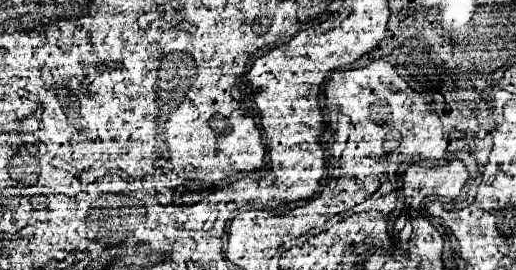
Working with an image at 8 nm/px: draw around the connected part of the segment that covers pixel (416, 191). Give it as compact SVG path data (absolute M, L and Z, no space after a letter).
M452 159L450 163L438 167L410 165L400 177L406 199L422 199L430 195L454 199L460 195L460 189L468 179L468 171L460 159Z

